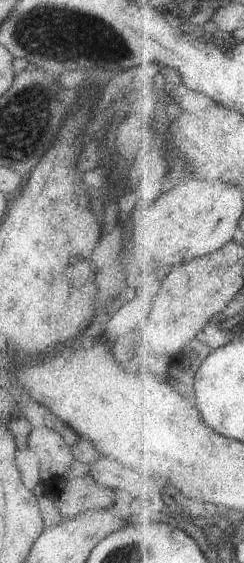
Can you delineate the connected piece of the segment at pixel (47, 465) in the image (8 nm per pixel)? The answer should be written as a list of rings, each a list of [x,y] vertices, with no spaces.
[[[31,427],[27,445],[37,456],[41,482],[68,477],[69,464],[74,461],[72,446],[67,446],[60,434],[46,427]]]

